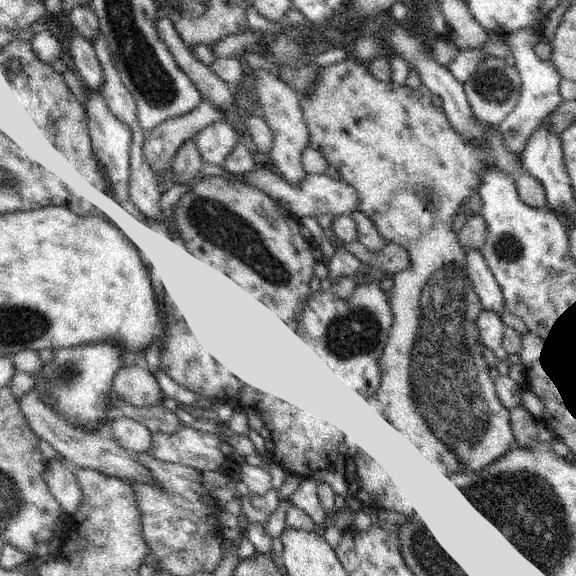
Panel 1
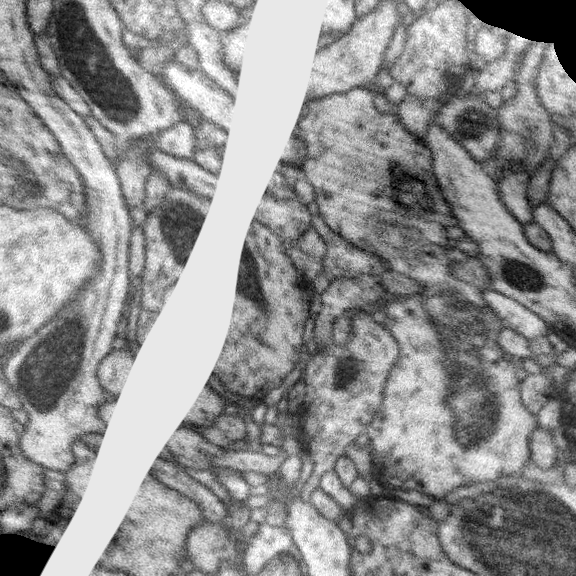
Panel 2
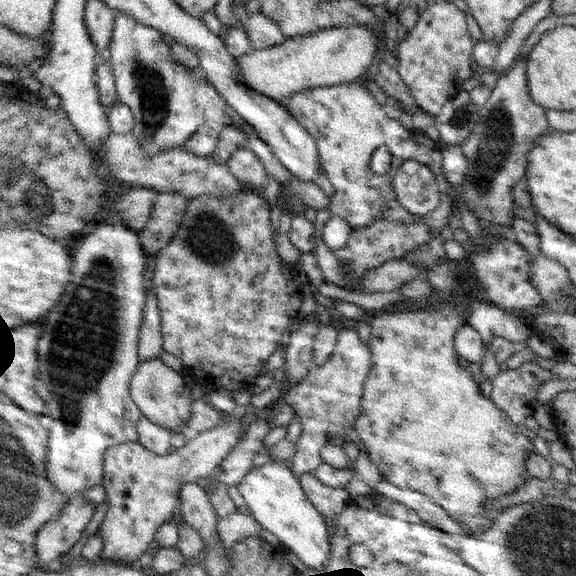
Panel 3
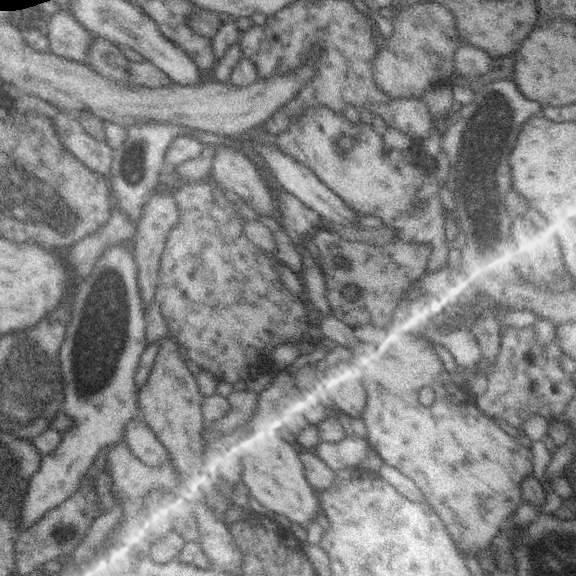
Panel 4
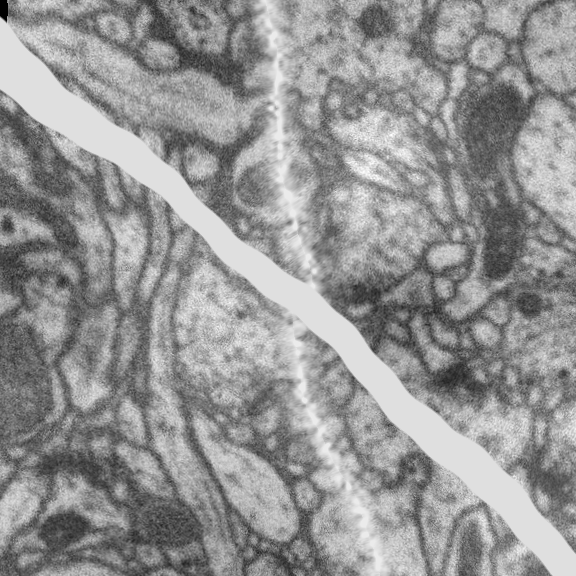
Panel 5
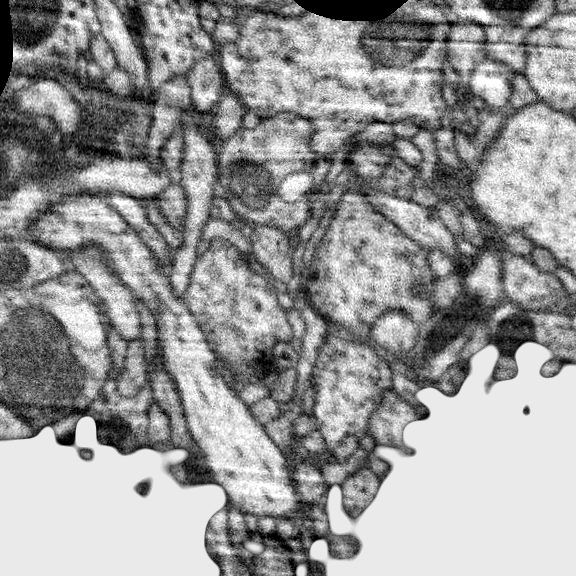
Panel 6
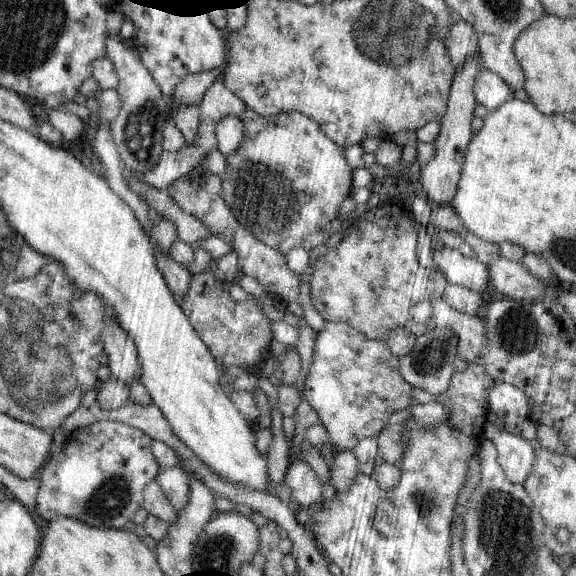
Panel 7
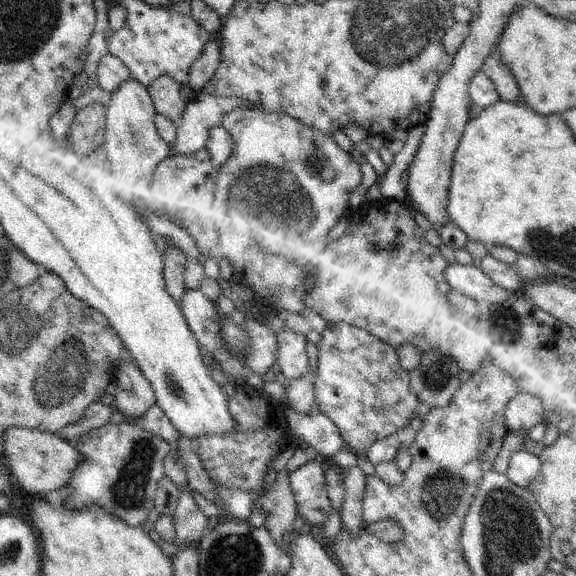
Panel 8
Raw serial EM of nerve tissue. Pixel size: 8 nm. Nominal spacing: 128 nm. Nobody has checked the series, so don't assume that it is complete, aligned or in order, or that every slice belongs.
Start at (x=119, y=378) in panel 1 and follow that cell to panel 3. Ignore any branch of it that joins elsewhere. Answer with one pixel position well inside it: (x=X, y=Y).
(x=162, y=395)

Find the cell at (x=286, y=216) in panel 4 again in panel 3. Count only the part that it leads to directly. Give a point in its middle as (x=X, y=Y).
(x=169, y=107)

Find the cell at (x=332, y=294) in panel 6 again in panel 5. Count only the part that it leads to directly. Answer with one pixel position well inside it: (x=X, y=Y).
(x=374, y=236)

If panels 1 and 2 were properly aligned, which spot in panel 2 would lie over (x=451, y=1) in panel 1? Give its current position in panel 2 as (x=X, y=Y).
(x=443, y=32)

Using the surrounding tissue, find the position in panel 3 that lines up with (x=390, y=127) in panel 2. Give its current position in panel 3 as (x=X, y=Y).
(x=392, y=120)

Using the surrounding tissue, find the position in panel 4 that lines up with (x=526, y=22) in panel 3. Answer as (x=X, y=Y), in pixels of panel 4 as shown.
(x=519, y=16)

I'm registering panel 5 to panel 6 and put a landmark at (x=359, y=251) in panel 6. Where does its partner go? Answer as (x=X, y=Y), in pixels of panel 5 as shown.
(x=377, y=232)

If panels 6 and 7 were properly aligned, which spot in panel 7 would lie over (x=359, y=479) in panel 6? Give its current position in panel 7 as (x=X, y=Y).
(x=359, y=480)

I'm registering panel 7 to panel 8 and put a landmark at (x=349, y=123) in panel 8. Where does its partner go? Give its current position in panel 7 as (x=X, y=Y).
(x=357, y=127)

